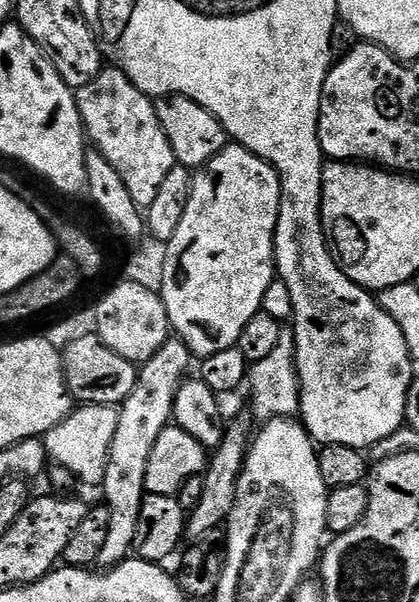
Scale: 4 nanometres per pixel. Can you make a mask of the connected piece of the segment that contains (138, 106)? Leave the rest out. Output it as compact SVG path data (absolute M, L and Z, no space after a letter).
M119 68L101 69L100 74L94 76L94 80L90 80L90 84L75 87L74 93L80 118L84 121L87 141L95 149L100 150L102 156L110 160L110 164L114 164L114 172L122 176L122 184L126 184L126 192L130 192L136 206L146 208L154 204L163 178L168 175L170 168L178 165L174 152L170 148L170 140L166 140L166 132L162 132L162 124L158 124L155 101L149 95L143 94Z

